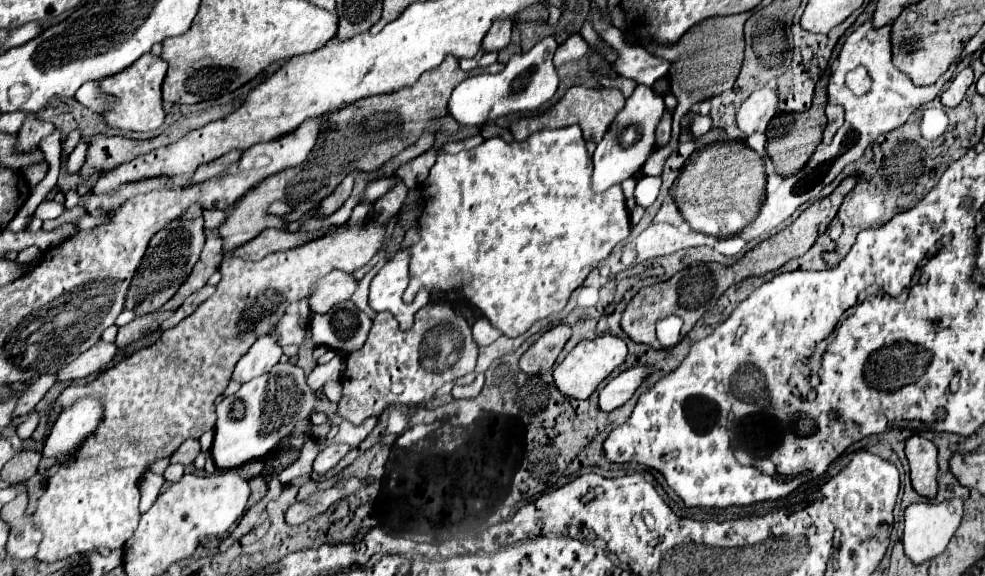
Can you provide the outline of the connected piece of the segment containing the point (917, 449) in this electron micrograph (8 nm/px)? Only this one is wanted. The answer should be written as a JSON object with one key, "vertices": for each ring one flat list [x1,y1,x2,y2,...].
{"vertices":[[914,435,906,441,906,457,910,463,912,487,918,495,922,495,926,499,934,499,936,491,938,491,936,453,938,453,936,445,928,439]]}

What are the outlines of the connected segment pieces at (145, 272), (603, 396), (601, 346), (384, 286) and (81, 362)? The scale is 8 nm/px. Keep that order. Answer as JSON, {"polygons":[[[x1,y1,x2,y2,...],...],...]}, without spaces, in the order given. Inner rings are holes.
{"polygons":[[[192,219,192,221,180,221,178,227,166,227,164,231,158,231,152,237,152,243,148,245,148,251,140,263,140,267,136,269,134,281,128,289,126,295,126,309,134,309,136,315,146,315,152,311,158,311,182,285,182,281,192,273,196,261,200,259,200,251,204,247,206,235,204,235,204,219],[140,279,162,279,158,283,158,289,154,289,152,293,146,293,146,297,142,297,144,293,140,291]],[[630,367,626,371,622,371,618,377,614,377,602,391,598,397,598,405,602,411,614,411,616,407,624,405,634,391,638,389,638,385,642,383,642,379,648,375,646,367]],[[602,335,602,337,596,337,592,341,582,341,578,343,566,357,560,365,554,367,552,375,554,375,554,385,556,389,566,395,566,397,574,397,574,399,588,399,596,387,614,371,618,369,624,359,626,359,626,343,618,337,612,337,612,335]],[[398,251,390,261,386,261,386,265,372,279,370,299,368,299,368,305,376,313,390,311,396,317,402,331,408,331,412,327,416,311,420,311,430,301,428,291,420,291,414,303,406,305,402,301,402,293,406,291,408,281,410,281,408,251]],[[98,341,94,347,90,347,88,351,80,353,68,367,62,367,58,371,58,379,66,381,66,379,80,379,80,377,88,377,92,373,96,373,98,369,106,367,116,355,116,345,114,343,106,343,106,341]]]}

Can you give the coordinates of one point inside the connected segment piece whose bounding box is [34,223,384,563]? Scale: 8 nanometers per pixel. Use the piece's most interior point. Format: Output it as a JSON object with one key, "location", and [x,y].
{"location":[152,401]}

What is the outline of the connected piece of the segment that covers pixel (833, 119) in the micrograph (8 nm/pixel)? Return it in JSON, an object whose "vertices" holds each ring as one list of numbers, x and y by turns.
{"vertices":[[828,103,826,117,828,117,828,125,826,125,826,131,824,131,824,143,830,143,834,133,838,131,838,127,844,123,844,109,836,103]]}

